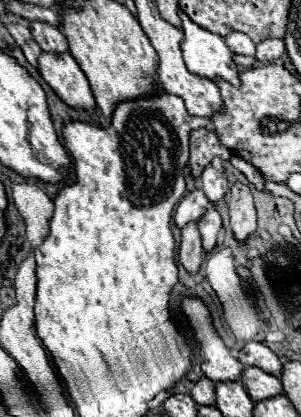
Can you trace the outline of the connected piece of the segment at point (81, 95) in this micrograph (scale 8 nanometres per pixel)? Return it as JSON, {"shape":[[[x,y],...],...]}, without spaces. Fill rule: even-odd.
{"shape":[[[41,52],[37,68],[43,80],[65,104],[85,110],[95,108],[95,98],[91,94],[89,80],[69,52]]]}

